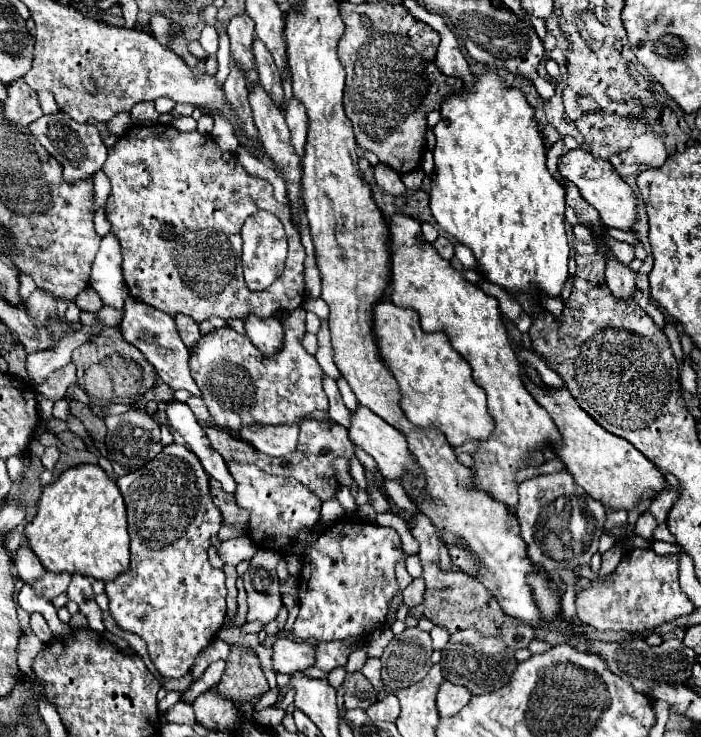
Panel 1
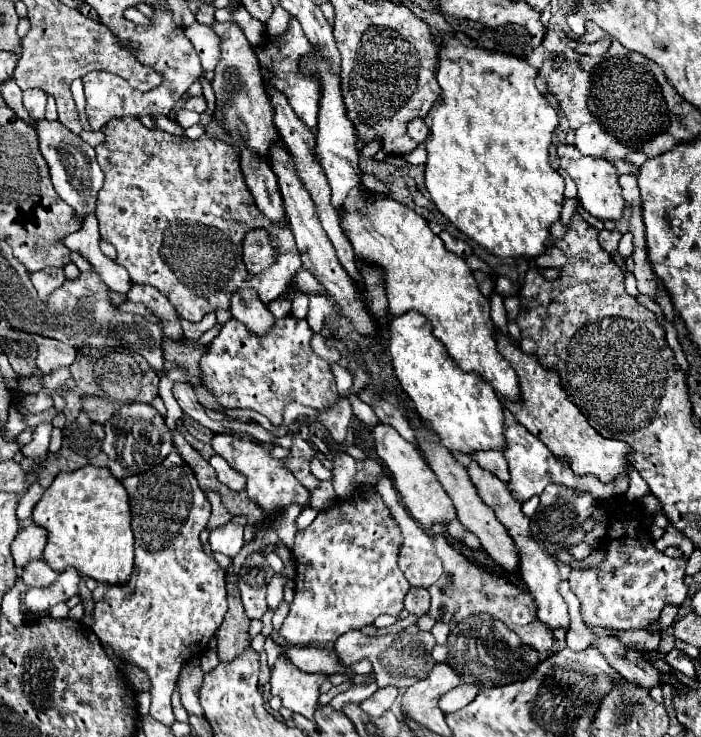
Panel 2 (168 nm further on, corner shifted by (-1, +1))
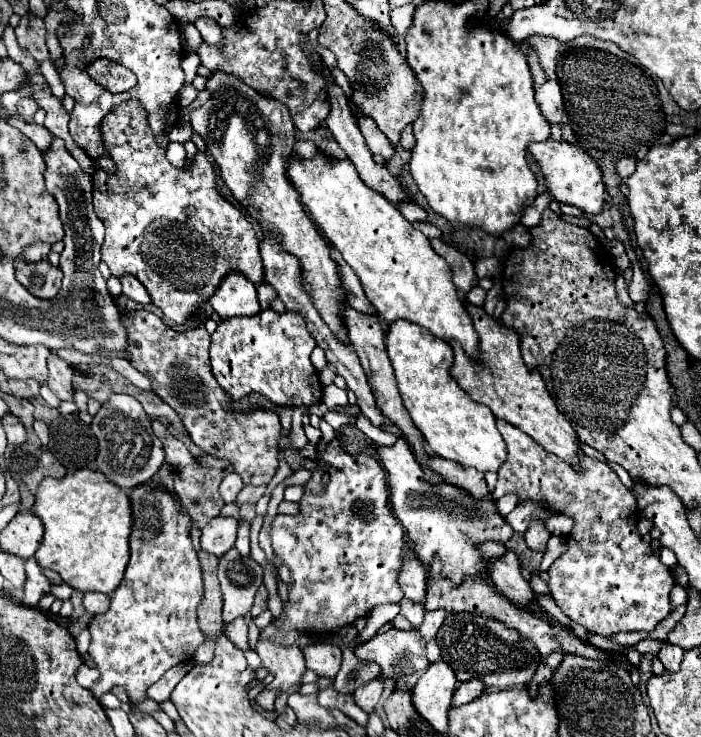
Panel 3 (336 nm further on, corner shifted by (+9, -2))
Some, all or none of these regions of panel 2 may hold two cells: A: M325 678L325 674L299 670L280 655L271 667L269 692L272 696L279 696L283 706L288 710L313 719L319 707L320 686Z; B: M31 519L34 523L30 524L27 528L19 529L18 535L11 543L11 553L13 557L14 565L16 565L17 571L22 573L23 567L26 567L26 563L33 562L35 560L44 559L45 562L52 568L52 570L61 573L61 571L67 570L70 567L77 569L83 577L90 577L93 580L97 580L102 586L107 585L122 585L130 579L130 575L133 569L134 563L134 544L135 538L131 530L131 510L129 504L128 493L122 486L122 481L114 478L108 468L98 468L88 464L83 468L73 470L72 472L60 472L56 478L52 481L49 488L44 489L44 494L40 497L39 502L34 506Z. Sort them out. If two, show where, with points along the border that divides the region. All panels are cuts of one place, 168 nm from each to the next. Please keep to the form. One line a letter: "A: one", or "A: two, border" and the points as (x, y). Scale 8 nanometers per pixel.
A: one
B: two, border (33, 523), (39, 525), (46, 533), (45, 546), (42, 552), (43, 558)

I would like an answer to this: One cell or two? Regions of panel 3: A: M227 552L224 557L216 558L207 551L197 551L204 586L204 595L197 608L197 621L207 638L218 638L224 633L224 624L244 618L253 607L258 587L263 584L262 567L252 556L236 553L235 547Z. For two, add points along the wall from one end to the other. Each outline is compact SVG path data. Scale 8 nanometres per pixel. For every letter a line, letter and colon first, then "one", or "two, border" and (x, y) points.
A: two, border (219, 558), (216, 576), (222, 600), (221, 619), (225, 623)

